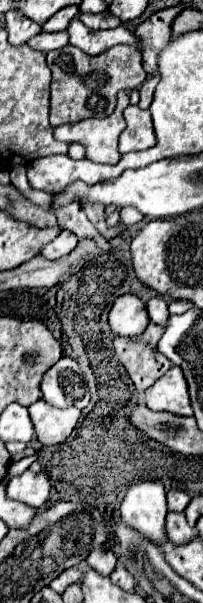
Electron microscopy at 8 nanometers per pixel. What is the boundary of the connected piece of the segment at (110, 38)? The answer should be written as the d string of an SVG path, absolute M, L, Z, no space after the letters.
M75 17L71 21L71 25L67 27L67 31L69 31L69 43L79 47L81 51L85 51L89 55L99 55L99 53L103 53L119 43L127 43L127 45L140 51L139 39L123 25L115 27L115 29L107 29L107 31L93 31L93 29L85 27Z

